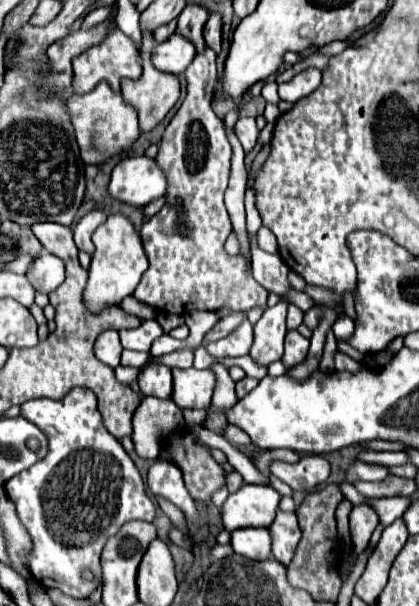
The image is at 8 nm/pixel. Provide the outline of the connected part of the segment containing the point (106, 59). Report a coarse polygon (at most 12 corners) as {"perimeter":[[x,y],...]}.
{"perimeter":[[116,22],[106,38],[74,58],[74,90],[100,80],[120,90],[142,74],[138,44]]}

